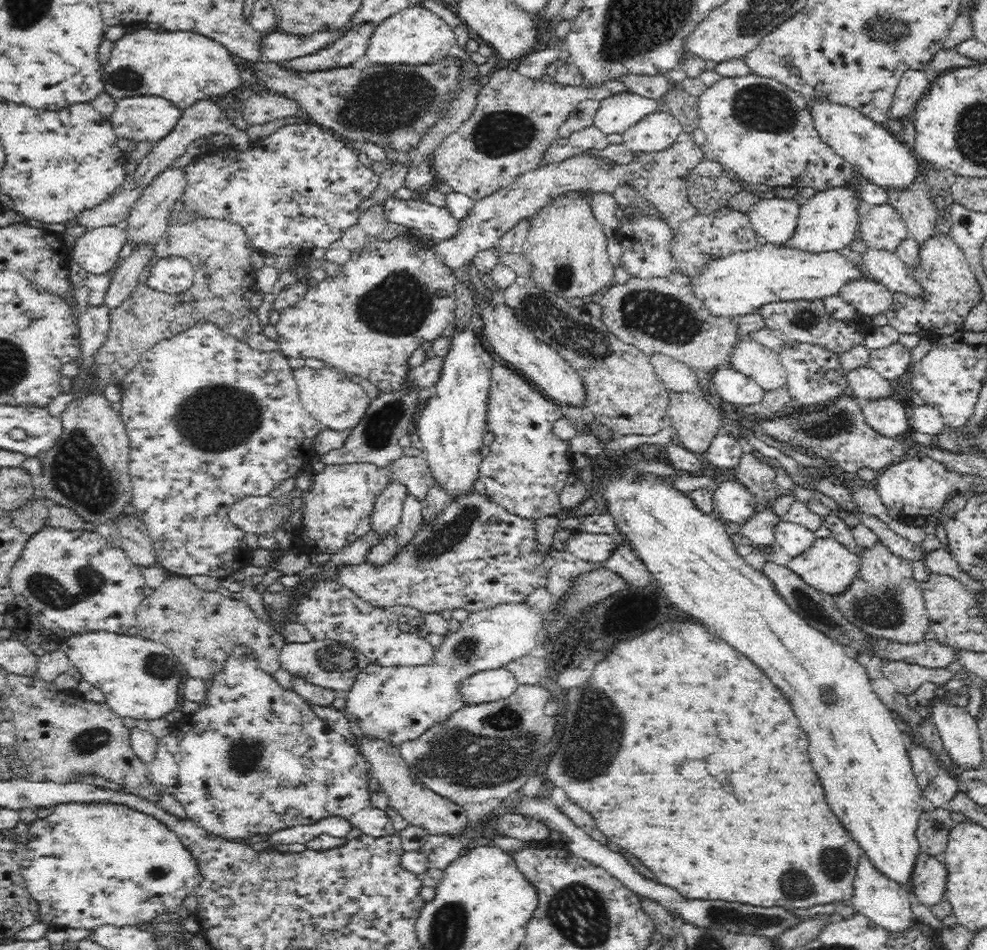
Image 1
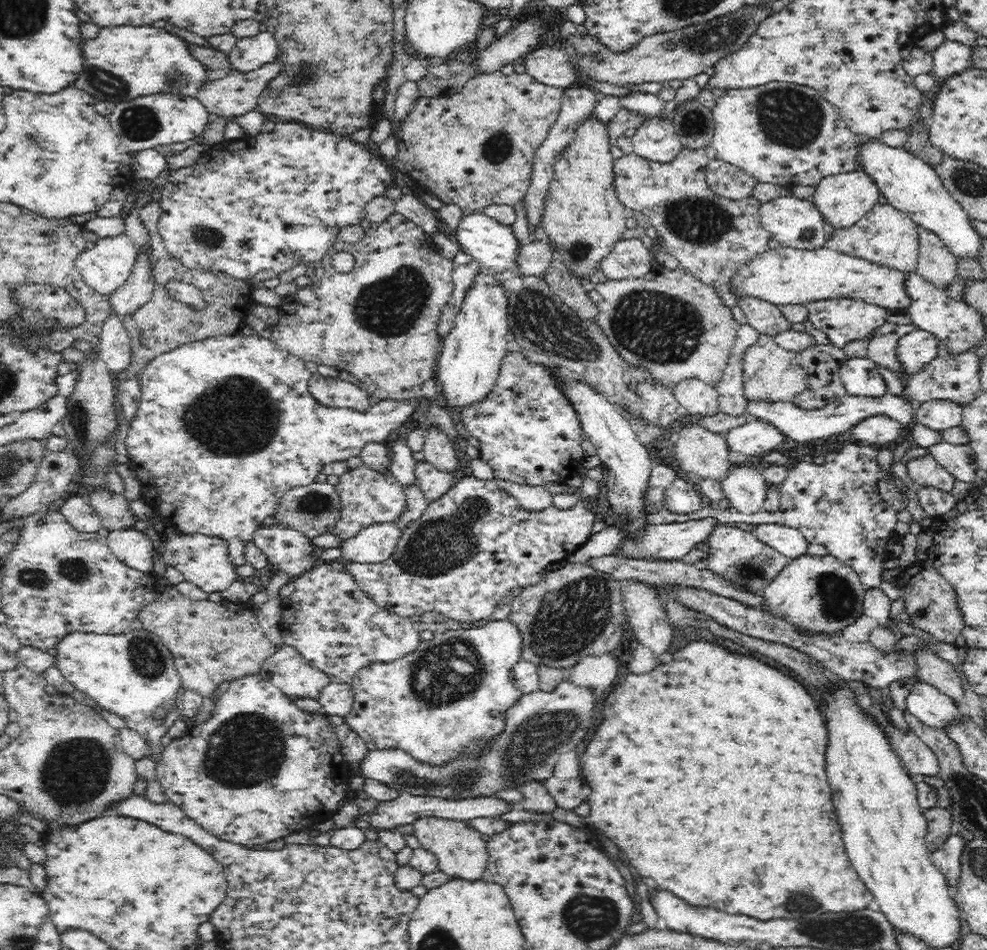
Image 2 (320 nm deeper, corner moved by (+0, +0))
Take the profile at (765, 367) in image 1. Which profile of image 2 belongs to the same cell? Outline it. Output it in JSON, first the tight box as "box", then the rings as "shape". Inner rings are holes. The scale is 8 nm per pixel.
{"box":[743,334,806,401],"shape":[[[761,334],[760,340],[746,352],[743,362],[744,394],[746,398],[792,401],[794,394],[806,388],[806,373],[796,363],[796,356],[783,350],[769,335]]]}

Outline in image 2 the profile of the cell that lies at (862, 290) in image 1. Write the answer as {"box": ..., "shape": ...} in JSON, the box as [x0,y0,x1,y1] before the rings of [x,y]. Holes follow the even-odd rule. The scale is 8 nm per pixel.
{"box":[807,298,890,348],"shape":[[[856,298],[827,299],[807,306],[810,309],[809,321],[828,335],[831,344],[842,348],[849,341],[868,338],[875,329],[887,322],[890,315],[890,310],[885,307]]]}

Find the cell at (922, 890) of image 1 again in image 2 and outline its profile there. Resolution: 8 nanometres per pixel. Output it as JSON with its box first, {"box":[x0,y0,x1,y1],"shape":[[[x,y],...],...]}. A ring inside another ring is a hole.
{"box":[930,833,964,889],"shape":[[[954,833],[948,837],[948,840],[940,848],[937,848],[930,855],[936,869],[944,875],[948,889],[958,885],[960,860],[964,844],[962,837]]]}

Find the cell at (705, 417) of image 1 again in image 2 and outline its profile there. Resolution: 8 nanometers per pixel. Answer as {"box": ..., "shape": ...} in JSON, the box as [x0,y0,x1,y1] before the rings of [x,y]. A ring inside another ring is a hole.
{"box":[671,424,733,480],"shape":[[[686,424],[671,447],[681,470],[714,480],[724,480],[733,463],[725,435],[697,424]]]}

